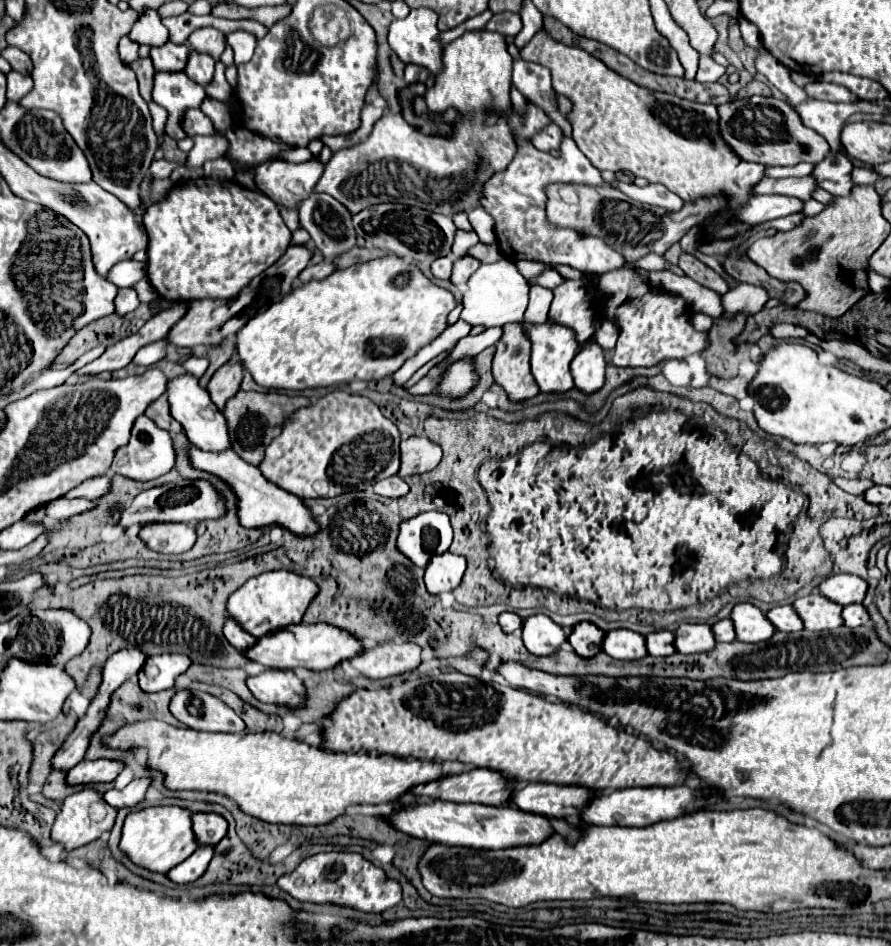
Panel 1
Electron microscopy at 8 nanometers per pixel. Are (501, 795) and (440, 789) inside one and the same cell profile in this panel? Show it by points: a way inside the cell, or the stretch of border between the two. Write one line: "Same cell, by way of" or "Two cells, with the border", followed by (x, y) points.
Same cell, by way of (494, 798)

